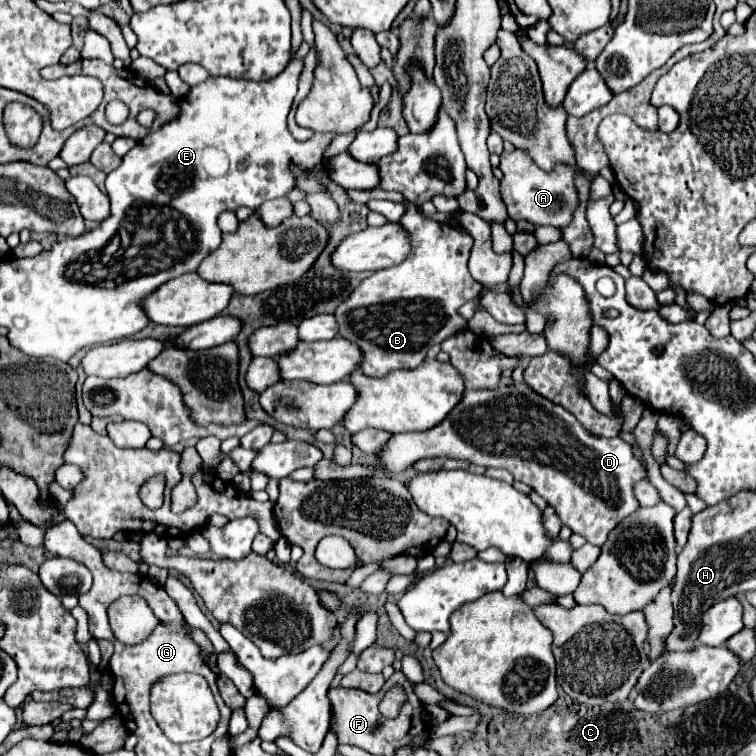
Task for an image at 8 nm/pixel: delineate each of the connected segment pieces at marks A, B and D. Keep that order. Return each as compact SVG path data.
M515 149L513 153L503 151L499 167L503 171L501 197L513 221L525 219L535 225L551 225L551 227L565 227L571 221L575 203L579 201L573 185L571 167L557 167L557 171L545 173L531 161L531 157L525 151L519 149Z
M413 203L407 205L409 209L399 223L409 233L413 245L411 255L397 267L375 271L335 311L339 337L357 343L365 353L361 373L367 377L385 377L397 369L419 367L431 345L467 327L467 319L463 319L457 309L483 289L467 269L469 251L473 247L471 235L449 223L429 221L419 215Z
M525 383L513 387L499 387L495 391L467 391L463 403L447 415L439 427L433 427L425 433L397 433L391 437L391 443L383 447L383 455L379 461L391 471L401 473L411 463L423 457L451 457L463 459L473 465L483 467L501 467L507 469L517 481L527 483L533 491L537 491L549 505L557 509L563 525L569 525L573 533L583 535L589 543L601 547L607 541L607 535L631 513L635 513L641 505L633 495L633 485L647 479L647 471L643 463L633 455L629 443L621 437L605 439L591 435L567 409L535 395Z

